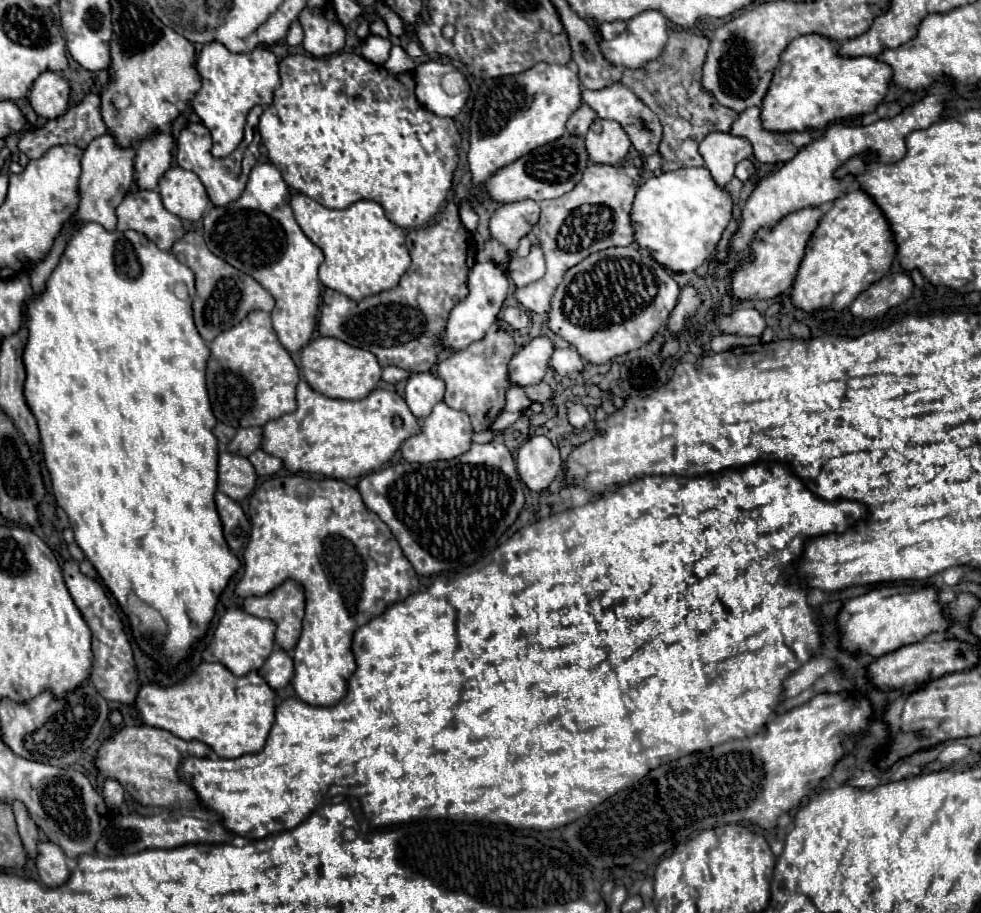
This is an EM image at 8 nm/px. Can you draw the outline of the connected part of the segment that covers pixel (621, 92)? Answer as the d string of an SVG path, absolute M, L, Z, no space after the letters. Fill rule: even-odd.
M612 84L608 88L602 90L582 90L582 100L598 114L598 118L602 120L614 120L618 124L622 124L624 132L628 134L632 146L640 152L640 156L650 156L658 152L658 144L662 140L662 124L658 120L658 116L644 106L642 100L638 100L624 84Z

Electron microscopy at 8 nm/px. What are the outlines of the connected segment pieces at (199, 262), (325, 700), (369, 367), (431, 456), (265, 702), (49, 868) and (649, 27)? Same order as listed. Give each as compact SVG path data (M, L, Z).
M186 232L182 236L182 240L174 242L172 246L174 256L178 256L178 260L182 264L186 264L194 276L196 276L196 296L194 296L194 322L196 328L200 332L200 336L210 342L214 340L214 336L218 336L220 332L232 328L234 324L238 324L250 310L264 310L264 312L272 312L274 308L274 298L248 274L236 270L234 266L230 266L228 262L224 262L222 258L214 256L202 236L198 236L196 232Z
M276 474L262 482L250 496L248 510L252 532L244 550L244 574L234 594L240 598L264 596L284 580L296 580L304 586L306 614L300 640L292 652L294 690L300 700L312 706L332 706L346 694L346 682L356 664L350 650L352 634L362 624L380 616L390 604L416 594L416 572L402 554L400 544L380 516L368 510L358 488L344 480L316 480L300 474Z
M314 338L300 352L300 372L308 386L322 396L340 398L340 400L362 400L366 398L378 384L382 368L372 352L354 348L338 338Z
M438 402L432 412L424 418L424 422L420 424L420 432L406 438L402 444L402 456L408 462L418 462L418 464L426 464L426 462L434 462L434 460L452 460L464 452L468 452L470 444L472 444L472 426L470 426L470 418L466 416L466 412L460 410L452 410L450 406L446 406L444 402Z
M202 662L192 670L184 680L172 686L158 686L158 684L144 684L138 690L138 696L132 704L138 720L146 726L168 730L182 740L200 740L212 748L212 752L220 758L234 758L242 754L254 754L264 748L266 736L274 722L274 690L258 676L258 672L250 672L246 676L234 676L222 664Z
M40 842L38 844L38 856L36 856L36 870L40 880L48 886L48 888L56 888L62 886L68 876L70 870L66 866L66 856L64 852L58 848L58 844L54 842Z
M646 10L638 16L634 16L632 20L628 20L626 32L614 40L608 42L600 42L602 48L602 56L606 56L606 60L610 60L610 64L618 66L618 68L642 68L644 64L648 64L650 60L656 60L666 44L668 38L668 22L666 18L656 12L656 10Z

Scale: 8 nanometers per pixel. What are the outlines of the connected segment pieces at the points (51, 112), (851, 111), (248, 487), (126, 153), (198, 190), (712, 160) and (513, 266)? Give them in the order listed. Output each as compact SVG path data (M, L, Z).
M52 70L42 72L30 90L32 108L44 118L58 118L66 112L70 100L68 80Z
M818 34L792 40L782 52L774 80L762 98L762 128L768 132L818 132L836 120L860 118L876 110L886 96L892 70L868 56L842 58L834 44Z
M222 452L218 458L218 490L230 496L234 502L246 498L256 484L256 472L248 458Z
M102 134L88 144L82 158L80 206L74 214L78 226L84 222L98 222L106 230L116 228L116 206L122 202L130 184L134 182L134 156L136 154L132 146L118 146L110 134Z
M172 166L162 176L158 182L158 192L166 210L184 220L200 220L208 204L208 196L200 178L180 166Z
M728 132L708 134L698 146L698 152L718 186L726 186L732 180L738 162L752 158L750 142L746 138L730 136Z
M538 244L532 246L530 254L526 258L512 258L508 264L508 276L512 278L512 282L520 288L526 286L530 282L536 282L544 276L546 266L544 266L544 256Z

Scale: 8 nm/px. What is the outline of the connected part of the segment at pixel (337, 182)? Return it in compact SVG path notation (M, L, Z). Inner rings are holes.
M340 52L340 54L332 54L332 56L324 56L324 58L314 58L308 54L288 56L280 62L280 78L282 78L282 84L274 92L272 106L264 108L264 114L260 116L258 130L262 136L262 144L268 150L270 162L282 172L282 178L290 188L294 188L296 192L300 192L304 196L310 196L312 200L318 200L318 204L322 204L326 208L348 208L350 204L354 204L358 200L374 200L384 208L386 218L402 228L418 228L418 226L426 224L440 210L440 204L444 202L444 198L452 186L452 172L456 170L456 164L458 164L456 148L460 144L460 134L458 134L452 118L438 118L418 104L418 100L414 96L412 74L392 74L392 72L386 72L384 66L372 64L358 54Z

